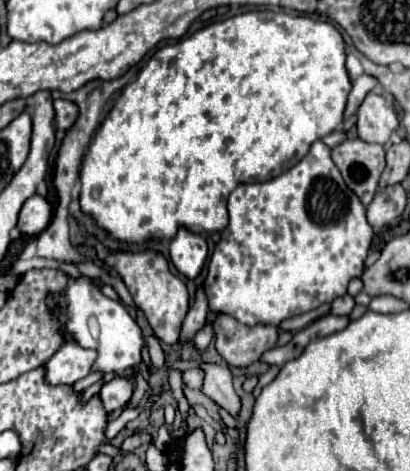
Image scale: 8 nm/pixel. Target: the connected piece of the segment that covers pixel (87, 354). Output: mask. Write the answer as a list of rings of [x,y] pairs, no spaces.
[[[63,343],[59,351],[43,365],[45,381],[53,387],[71,385],[89,375],[89,367],[93,365],[93,351],[85,351],[77,347],[77,343]]]

